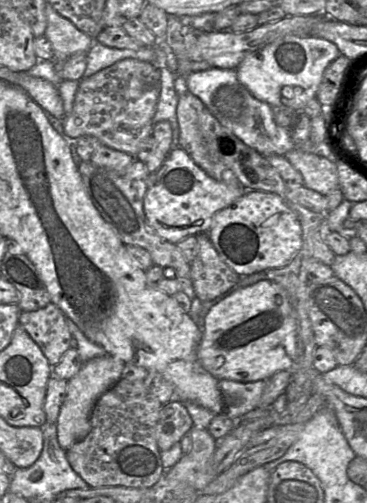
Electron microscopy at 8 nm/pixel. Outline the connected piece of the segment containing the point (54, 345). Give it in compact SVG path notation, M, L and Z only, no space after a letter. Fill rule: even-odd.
M53 303L19 315L19 325L39 346L51 367L56 366L71 347L72 334L62 310Z

